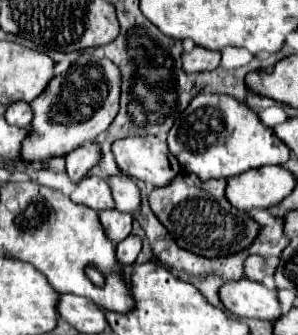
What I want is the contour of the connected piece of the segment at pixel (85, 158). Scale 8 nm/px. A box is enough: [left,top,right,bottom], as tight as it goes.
[66,142,102,184]

